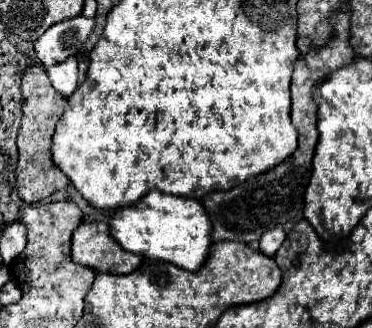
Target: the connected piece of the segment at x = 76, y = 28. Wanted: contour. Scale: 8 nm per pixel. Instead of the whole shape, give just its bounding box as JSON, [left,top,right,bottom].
[35,16,95,66]

